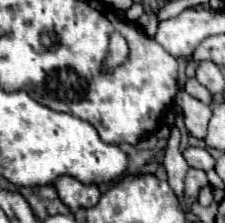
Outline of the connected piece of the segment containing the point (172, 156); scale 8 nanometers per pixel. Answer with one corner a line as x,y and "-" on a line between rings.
176,124
170,126
172,128
172,134
168,138
168,146
166,146
166,154
164,154
164,168
168,172
168,184
170,188
174,190
174,194
182,200
182,194
184,194
184,176
186,176
186,170
188,170
188,164
180,152
180,130

